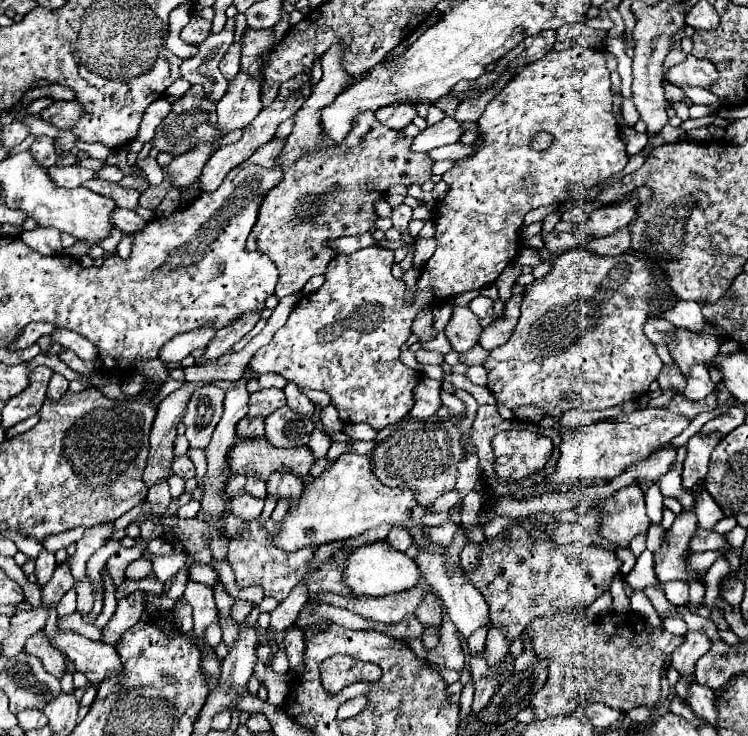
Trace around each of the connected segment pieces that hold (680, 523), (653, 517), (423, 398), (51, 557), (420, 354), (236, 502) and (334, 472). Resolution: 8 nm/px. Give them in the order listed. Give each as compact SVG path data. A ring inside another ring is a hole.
M695 512L677 516L675 524L667 532L659 552L653 554L653 570L659 584L669 580L699 580L711 565L722 555L726 555L732 548L715 551L691 553L687 558L685 552L689 550L689 540L695 532L697 516Z
M654 483L645 494L646 512L652 524L658 524L663 517L663 499L658 483Z
M425 378L423 382L417 384L413 398L415 398L415 406L411 410L411 418L435 416L437 410L443 406L441 404L441 382Z
M43 548L41 554L39 554L37 560L35 560L35 576L37 576L37 580L39 580L39 586L45 586L45 584L49 582L49 578L51 578L51 574L53 574L55 566L57 566L55 554Z
M417 350L417 352L415 352L415 360L417 360L419 364L443 364L443 354L439 356L439 352Z
M237 492L237 496L231 498L231 510L243 520L253 520L259 518L259 514L263 512L263 500L255 496L245 496L245 492Z
M343 454L333 462L329 470L325 470L319 478L305 486L297 508L289 508L285 518L281 520L281 528L271 536L273 544L285 552L295 552L305 546L321 546L329 542L339 542L347 538L357 538L363 532L391 522L403 526L413 518L423 516L423 508L413 500L411 490L387 488L383 486L375 474L369 456L359 454Z

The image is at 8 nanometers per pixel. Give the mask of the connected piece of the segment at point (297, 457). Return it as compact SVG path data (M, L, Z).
M265 438L263 440L239 440L229 454L231 474L257 476L267 480L279 468L293 472L303 478L315 464L307 446L303 448L275 448Z

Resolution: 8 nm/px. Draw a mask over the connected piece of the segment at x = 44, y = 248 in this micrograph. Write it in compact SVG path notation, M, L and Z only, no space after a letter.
M35 228L35 230L25 230L19 236L27 246L31 246L35 252L43 256L57 256L63 252L61 246L61 232L55 228Z

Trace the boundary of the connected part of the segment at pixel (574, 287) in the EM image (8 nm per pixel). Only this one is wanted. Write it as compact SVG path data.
M573 248L555 256L551 264L551 274L525 288L521 318L513 336L503 346L493 348L483 362L489 372L487 388L493 392L497 406L537 406L545 418L559 420L571 408L603 410L647 394L663 362L643 334L645 320L653 316L651 300L661 294L645 260L639 256L595 256L583 248Z

